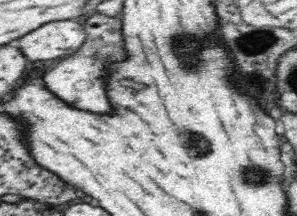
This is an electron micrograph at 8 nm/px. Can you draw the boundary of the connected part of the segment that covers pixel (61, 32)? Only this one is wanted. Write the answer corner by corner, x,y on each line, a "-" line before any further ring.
57,21
21,37
18,48
33,65
41,65
75,53
85,37
83,25
77,21

